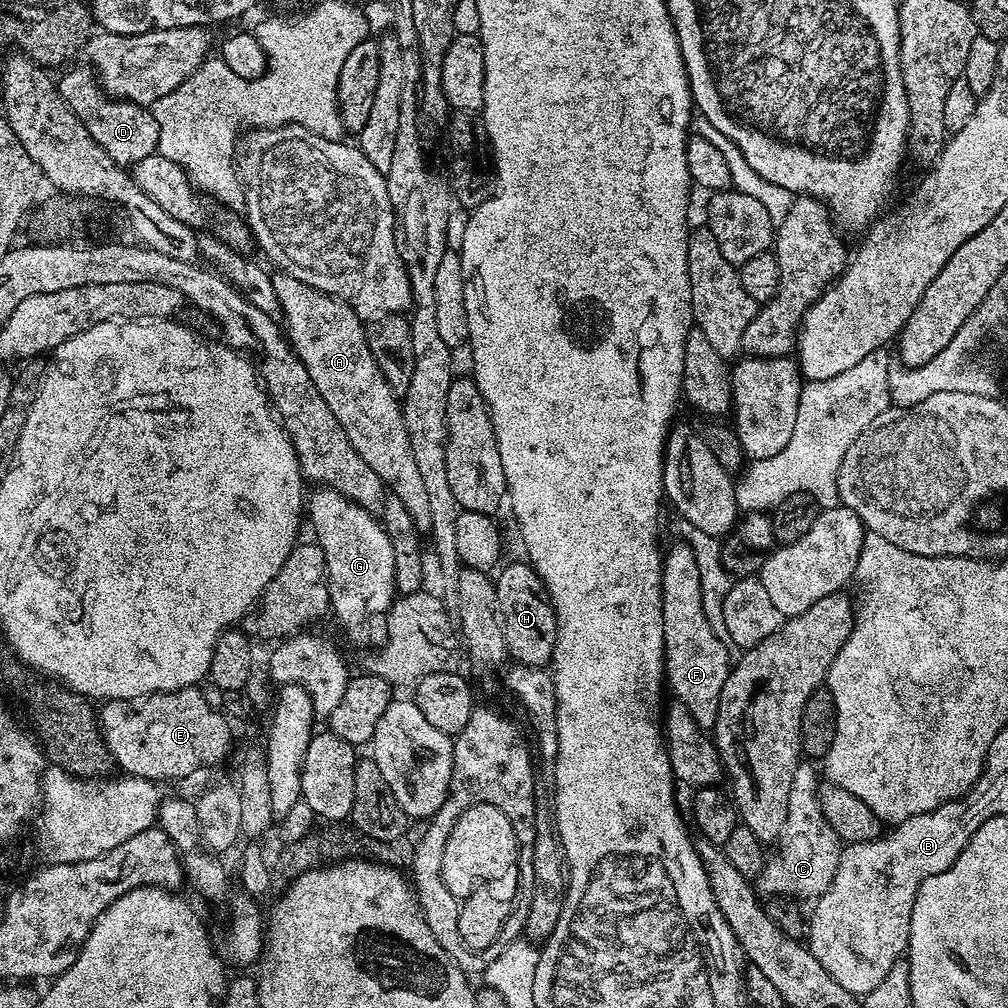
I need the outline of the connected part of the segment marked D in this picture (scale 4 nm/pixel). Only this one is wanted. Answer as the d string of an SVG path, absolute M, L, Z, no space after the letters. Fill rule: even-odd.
M69 67L69 72L61 71L58 76L58 87L60 96L70 106L70 110L90 130L90 138L114 158L116 164L135 166L142 162L142 158L150 158L158 149L158 126L156 121L150 118L147 107L125 103L115 98L105 98L106 93L100 87L91 67L84 68ZM64 72L64 73L63 73ZM104 99L101 104L92 105L92 100Z

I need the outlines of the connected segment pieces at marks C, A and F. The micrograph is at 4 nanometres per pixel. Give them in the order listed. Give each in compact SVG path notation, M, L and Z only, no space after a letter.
M802 762L794 770L794 782L790 782L790 806L786 814L786 826L778 841L776 853L767 857L762 874L757 876L754 884L765 897L815 898L834 882L834 870L838 870L838 858L842 841L836 837L834 830L822 814L818 795L818 779L811 763Z
M280 270L271 275L274 292L279 300L279 311L284 312L282 327L287 335L289 344L296 352L296 356L306 366L310 374L310 382L326 398L326 406L338 418L346 438L350 438L350 444L358 454L362 454L362 460L378 478L382 478L385 489L391 495L402 498L402 506L414 518L414 526L421 534L430 533L430 501L426 495L426 486L422 483L422 474L418 470L418 462L414 462L414 450L410 446L410 434L402 426L402 404L398 399L398 392L392 389L389 377L378 366L370 346L366 342L365 321L360 318L355 310L334 296L328 296L317 288L310 287L288 273Z
M691 543L676 544L662 556L662 630L666 684L675 699L705 730L715 729L722 686L728 677L729 645L710 626L702 606L702 580Z

